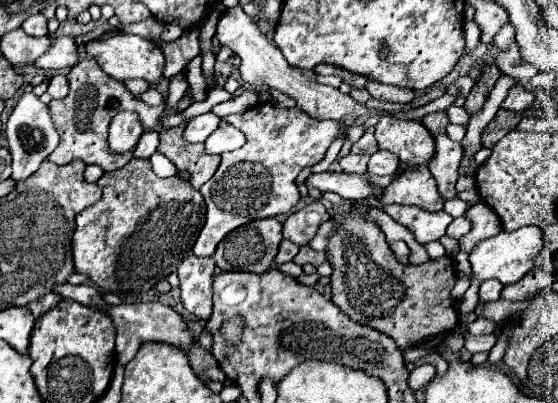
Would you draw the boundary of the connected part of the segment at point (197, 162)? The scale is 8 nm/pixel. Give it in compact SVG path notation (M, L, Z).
M186 119L182 125L178 127L170 127L170 129L162 129L160 131L160 145L158 151L162 155L166 155L176 169L184 169L192 175L192 187L200 189L202 183L206 183L216 167L220 165L220 155L208 155L204 151L204 145L194 145L188 143L186 139L182 139L182 131L186 127L190 119Z

